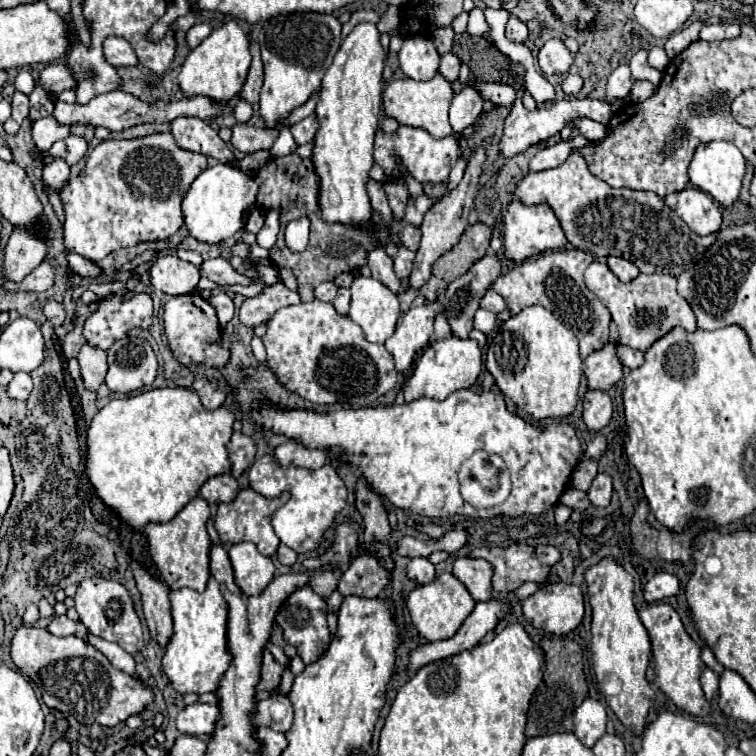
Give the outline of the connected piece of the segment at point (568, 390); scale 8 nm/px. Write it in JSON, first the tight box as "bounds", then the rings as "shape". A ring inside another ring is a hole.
{"bounds":[486,306,582,420],"shape":[[[528,306],[500,324],[486,352],[486,368],[494,376],[500,392],[510,396],[522,410],[526,410],[538,420],[570,416],[578,404],[578,386],[582,378],[582,358],[578,354],[578,340],[574,332],[568,330],[560,320],[556,320],[552,312],[548,312],[544,306]]]}

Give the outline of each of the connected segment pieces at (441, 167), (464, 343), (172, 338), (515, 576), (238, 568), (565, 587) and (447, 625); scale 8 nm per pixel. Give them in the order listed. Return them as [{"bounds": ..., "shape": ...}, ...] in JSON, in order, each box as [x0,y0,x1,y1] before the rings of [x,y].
[{"bounds":[374,126,460,182],"shape":[[[400,126],[396,134],[388,136],[382,130],[376,132],[376,142],[374,142],[374,162],[380,164],[388,176],[398,178],[398,168],[392,168],[394,156],[400,156],[406,170],[418,180],[418,182],[444,182],[450,174],[450,168],[454,166],[454,160],[458,160],[460,150],[458,150],[458,140],[454,136],[446,138],[434,138],[426,136],[426,130],[422,128],[410,128],[410,126]]]},{"bounds":[404,312,482,402],"shape":[[[440,312],[440,316],[436,316],[434,328],[442,328],[442,330],[434,334],[436,342],[430,344],[424,350],[424,354],[418,358],[414,374],[410,376],[410,380],[408,380],[406,388],[404,388],[406,402],[412,402],[412,400],[416,400],[420,396],[434,398],[434,400],[444,400],[454,390],[470,388],[476,382],[476,378],[478,378],[480,370],[482,370],[482,352],[480,352],[476,340],[452,338],[452,334],[446,330],[450,326],[448,326],[448,322],[446,322],[442,312]]]},{"bounds":[164,294,230,368],"shape":[[[198,294],[172,296],[164,304],[164,332],[168,338],[168,346],[180,364],[194,362],[194,364],[206,364],[206,366],[220,368],[230,358],[230,352],[222,348],[220,324],[216,324],[216,312]]]},{"bounds":[492,544,560,592],"shape":[[[512,544],[508,548],[492,548],[492,590],[514,592],[524,582],[542,582],[552,566],[560,560],[554,546],[528,546]]]},{"bounds":[228,542,274,596],"shape":[[[240,542],[228,548],[228,556],[234,568],[234,578],[240,590],[248,596],[260,594],[274,578],[274,564],[268,556],[260,554],[256,544]]]},{"bounds":[522,582,584,636],"shape":[[[558,582],[528,596],[522,610],[534,628],[564,636],[582,624],[584,596],[578,586]]]},{"bounds":[406,572,476,642],"shape":[[[442,572],[432,582],[414,588],[410,592],[410,596],[408,596],[406,606],[410,610],[412,624],[416,626],[420,636],[428,638],[430,642],[436,642],[436,640],[452,638],[458,632],[458,628],[462,626],[462,622],[470,616],[470,612],[474,610],[476,602],[470,596],[470,592],[464,588],[464,584],[454,574]]]}]

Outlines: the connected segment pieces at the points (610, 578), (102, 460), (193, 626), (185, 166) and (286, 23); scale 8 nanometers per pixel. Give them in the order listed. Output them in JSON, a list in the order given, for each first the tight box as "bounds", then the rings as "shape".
[{"bounds":[584,558,656,736],"shape":[[[610,558],[588,568],[584,576],[592,606],[592,662],[596,680],[618,720],[634,736],[640,736],[640,728],[648,724],[650,708],[656,706],[656,692],[646,680],[650,662],[650,638],[632,602],[632,576]]]},{"bounds":[86,388,234,528],"shape":[[[154,388],[130,398],[110,400],[88,428],[86,472],[102,502],[114,508],[132,528],[144,528],[150,522],[172,520],[194,496],[200,486],[218,474],[228,474],[228,440],[232,438],[234,412],[220,406],[206,410],[192,388]]]},{"bounds":[162,578,232,694],"shape":[[[210,578],[204,592],[196,592],[190,588],[172,590],[170,602],[174,632],[164,648],[162,670],[178,694],[214,692],[218,680],[222,678],[232,660],[226,648],[228,604],[220,594],[220,584],[214,578]]]},{"bounds":[60,132,206,262],"shape":[[[170,132],[134,140],[100,142],[90,152],[84,170],[60,188],[60,202],[64,208],[64,250],[76,252],[90,262],[100,262],[120,248],[170,238],[184,224],[182,198],[202,170],[206,170],[206,156],[182,150]]]},{"bounds":[258,12,340,126],"shape":[[[318,12],[278,14],[266,20],[260,28],[258,42],[264,62],[264,86],[260,92],[260,114],[266,126],[274,126],[278,118],[288,116],[294,108],[302,106],[320,88],[320,80],[334,54],[340,48],[340,28],[336,16]]]}]

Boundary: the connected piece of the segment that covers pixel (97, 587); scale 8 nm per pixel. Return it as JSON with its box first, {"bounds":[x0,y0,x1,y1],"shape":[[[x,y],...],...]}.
{"bounds":[74,578,144,654],"shape":[[[88,578],[88,580],[80,582],[78,592],[74,596],[74,602],[76,602],[76,610],[80,614],[80,622],[94,636],[100,636],[108,642],[116,642],[118,646],[122,646],[130,654],[138,652],[144,646],[142,624],[134,612],[128,590],[120,582],[104,580],[104,578]]]}

